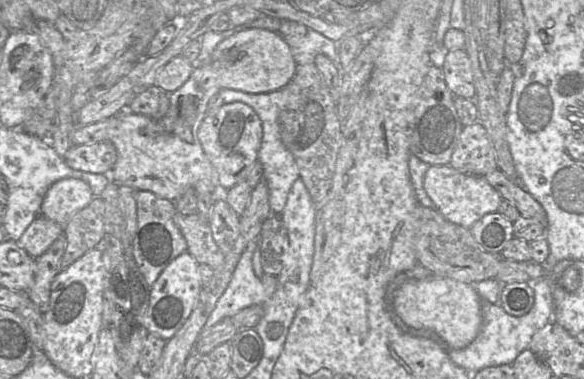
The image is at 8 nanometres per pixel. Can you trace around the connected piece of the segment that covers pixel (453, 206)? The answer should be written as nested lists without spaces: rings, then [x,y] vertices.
[[[431,165],[423,181],[427,195],[434,207],[452,223],[470,229],[472,225],[491,212],[498,212],[502,197],[484,176],[460,172],[450,165]]]

